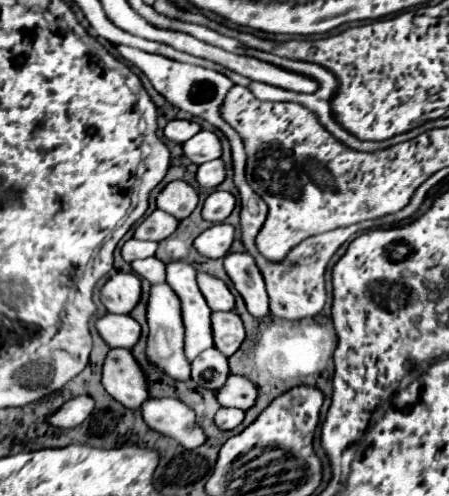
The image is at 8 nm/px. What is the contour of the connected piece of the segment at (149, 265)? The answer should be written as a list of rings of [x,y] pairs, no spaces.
[[[143,258],[143,260],[135,260],[133,264],[133,272],[141,278],[147,278],[151,284],[159,284],[165,282],[165,264],[159,258]]]

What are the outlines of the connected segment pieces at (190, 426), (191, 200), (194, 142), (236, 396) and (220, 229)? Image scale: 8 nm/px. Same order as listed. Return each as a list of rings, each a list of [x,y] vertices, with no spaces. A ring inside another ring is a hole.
[[[151,398],[141,406],[141,414],[149,428],[175,438],[187,450],[207,442],[205,432],[195,422],[195,412],[177,398]]]
[[[185,180],[169,182],[163,188],[163,192],[157,196],[157,208],[177,216],[177,220],[187,218],[195,210],[197,202],[199,202],[197,192]]]
[[[201,130],[195,138],[187,140],[183,144],[183,148],[185,148],[185,156],[193,164],[197,164],[197,166],[203,164],[203,162],[221,158],[221,154],[223,154],[223,148],[221,148],[219,138],[213,132],[209,132],[209,130]]]
[[[229,376],[227,384],[217,390],[217,400],[221,402],[221,406],[233,406],[233,408],[241,408],[241,410],[249,410],[257,404],[257,388],[255,382],[243,378],[243,376]]]
[[[213,224],[195,240],[195,250],[205,258],[223,258],[227,256],[235,238],[235,228],[231,224]]]

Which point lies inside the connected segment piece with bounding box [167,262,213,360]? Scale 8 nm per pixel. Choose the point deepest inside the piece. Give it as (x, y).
(180, 276)

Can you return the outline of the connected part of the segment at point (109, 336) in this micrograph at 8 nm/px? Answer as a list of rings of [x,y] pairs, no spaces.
[[[107,314],[97,320],[101,338],[113,348],[133,348],[141,338],[141,324],[129,314]]]

